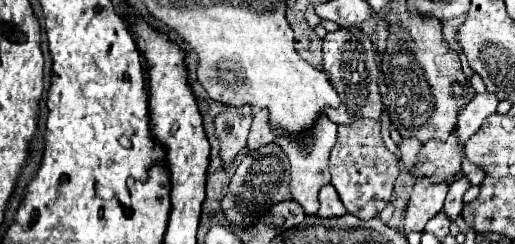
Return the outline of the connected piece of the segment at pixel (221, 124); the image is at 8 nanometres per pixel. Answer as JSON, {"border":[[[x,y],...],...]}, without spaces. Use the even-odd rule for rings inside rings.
{"border":[[[252,106],[224,110],[214,118],[216,136],[220,140],[222,166],[230,166],[234,162],[236,154],[246,146],[250,122],[252,122]]]}

